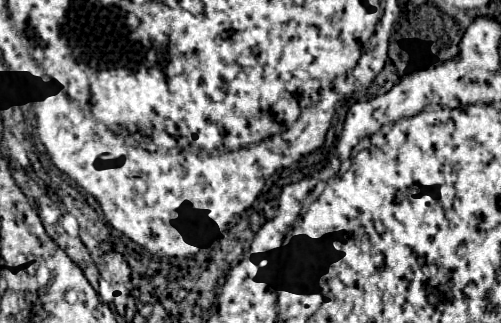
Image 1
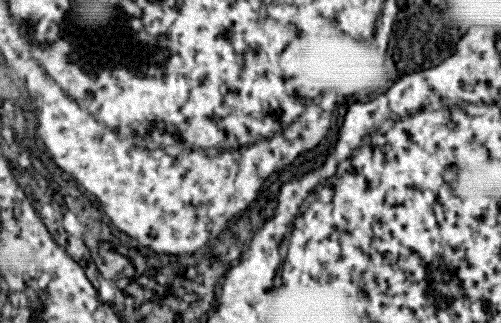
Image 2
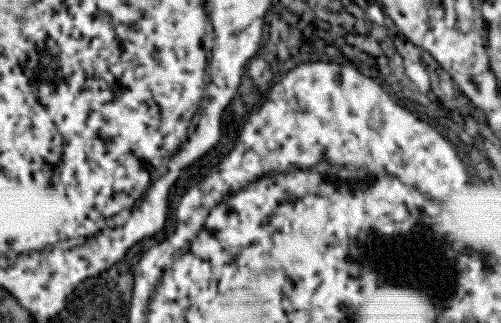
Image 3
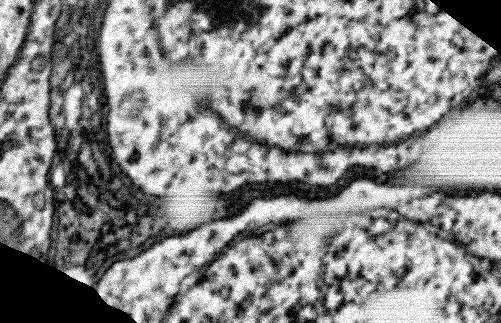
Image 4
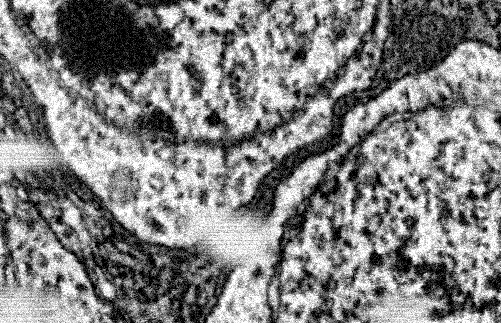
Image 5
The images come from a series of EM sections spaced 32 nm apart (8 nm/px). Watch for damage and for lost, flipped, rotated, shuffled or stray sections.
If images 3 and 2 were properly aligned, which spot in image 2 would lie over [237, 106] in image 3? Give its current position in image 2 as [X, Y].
[256, 218]

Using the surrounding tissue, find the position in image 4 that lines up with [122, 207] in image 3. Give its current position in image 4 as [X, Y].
[374, 220]

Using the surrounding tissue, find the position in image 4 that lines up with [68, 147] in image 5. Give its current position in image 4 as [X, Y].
[114, 40]

